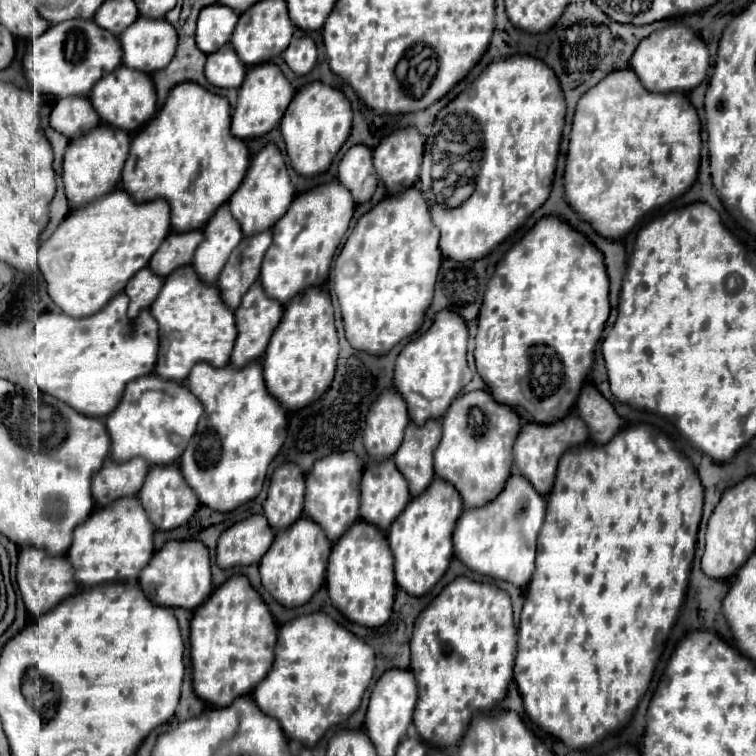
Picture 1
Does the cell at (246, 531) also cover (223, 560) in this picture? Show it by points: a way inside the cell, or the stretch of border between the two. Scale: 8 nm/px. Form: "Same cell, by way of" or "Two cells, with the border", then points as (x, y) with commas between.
Same cell, by way of (226, 539), (222, 554)

